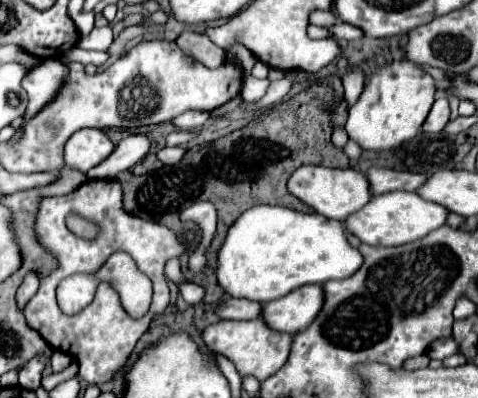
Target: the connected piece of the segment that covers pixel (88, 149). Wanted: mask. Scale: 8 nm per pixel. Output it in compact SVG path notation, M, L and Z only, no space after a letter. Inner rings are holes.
M95 127L81 129L65 143L65 165L87 173L91 167L101 163L101 159L105 159L113 147L115 145L107 139L105 131Z

